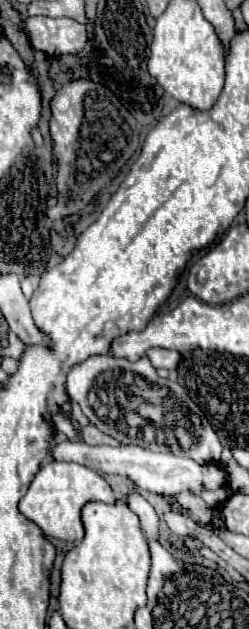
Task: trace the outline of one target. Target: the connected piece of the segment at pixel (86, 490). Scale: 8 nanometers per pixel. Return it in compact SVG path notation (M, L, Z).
M51 460L33 478L27 494L19 502L19 512L35 522L49 538L59 538L67 542L79 544L83 540L83 522L81 522L81 508L87 502L107 502L115 504L115 494L107 480L99 476L95 470L85 468L73 462L57 462Z

